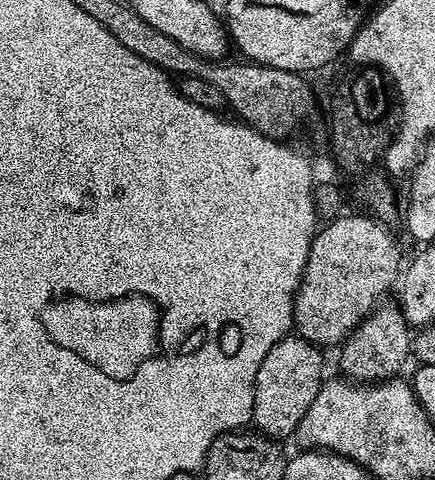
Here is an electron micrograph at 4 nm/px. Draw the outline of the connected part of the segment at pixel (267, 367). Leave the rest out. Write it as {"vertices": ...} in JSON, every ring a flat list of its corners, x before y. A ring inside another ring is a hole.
{"vertices":[[289,335,283,337,270,351,266,351,266,359,262,359,262,367,258,367,258,375,254,379,254,407,251,424,264,436,273,439,288,437,299,430,302,415,310,411,310,403,314,403,314,395,318,395,325,380,324,357,321,346,312,344,305,337]]}

